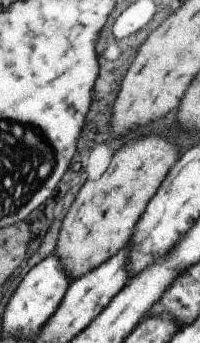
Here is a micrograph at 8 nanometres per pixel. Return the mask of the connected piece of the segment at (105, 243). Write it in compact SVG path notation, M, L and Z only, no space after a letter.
M165 137L129 141L97 181L86 181L63 220L54 254L71 281L93 271L130 243L137 220L178 160L177 147Z

